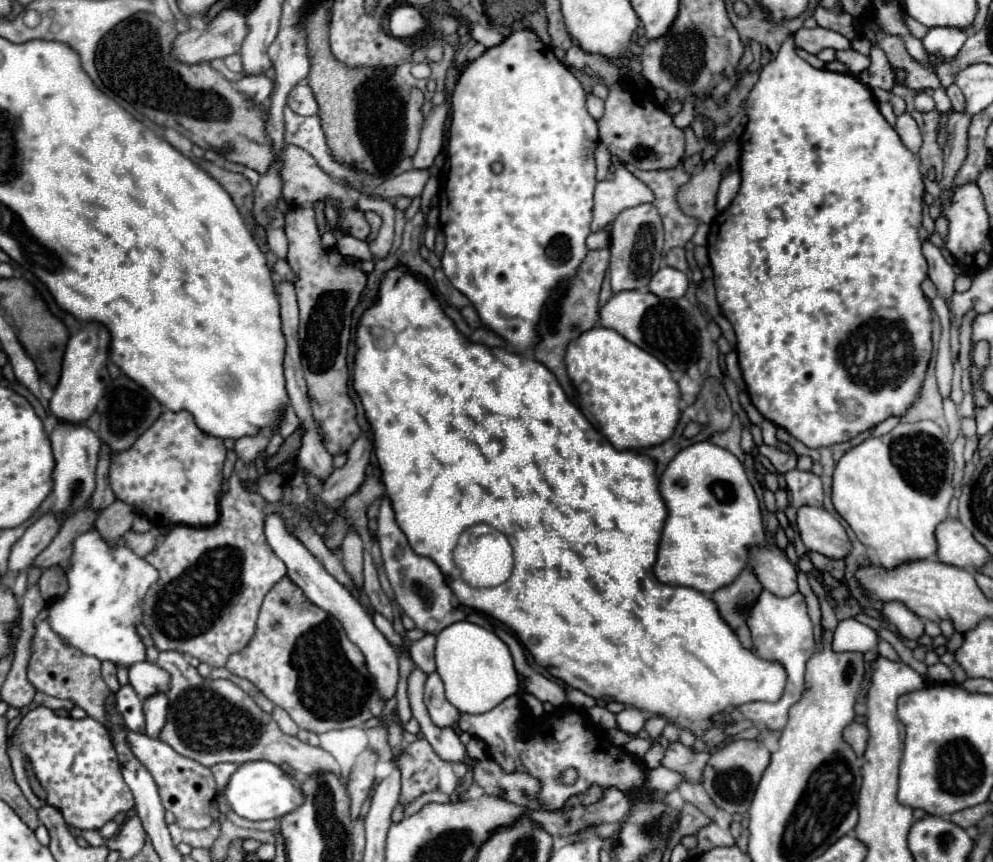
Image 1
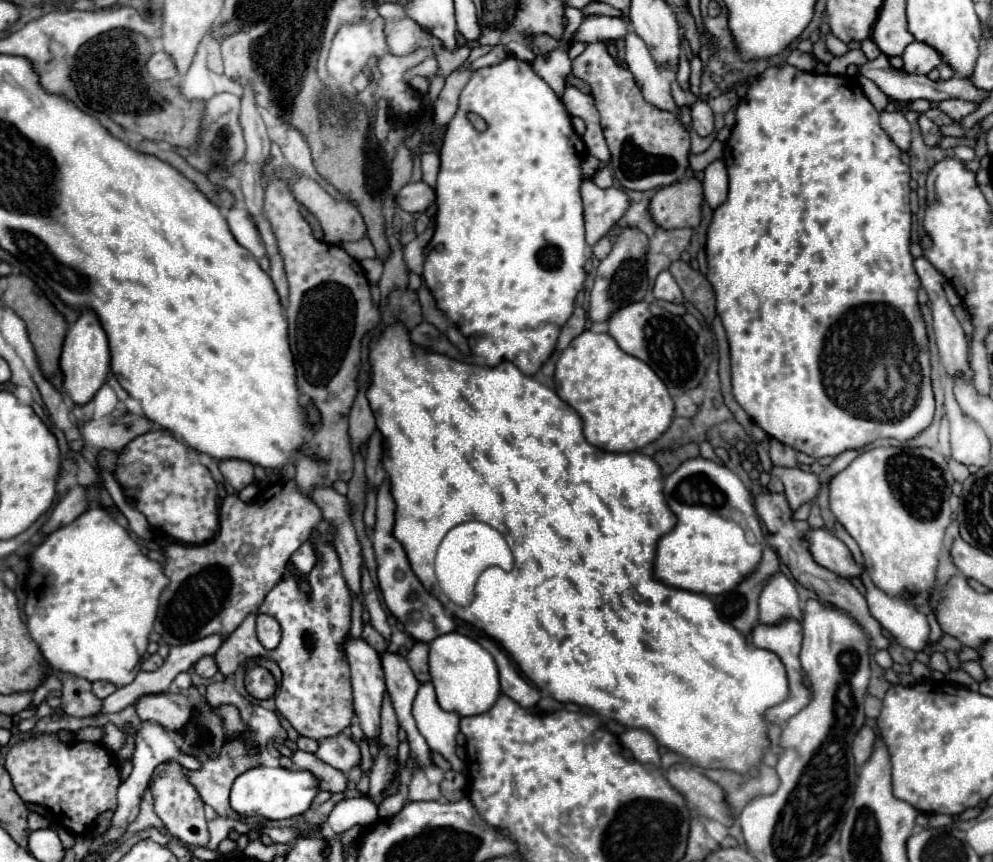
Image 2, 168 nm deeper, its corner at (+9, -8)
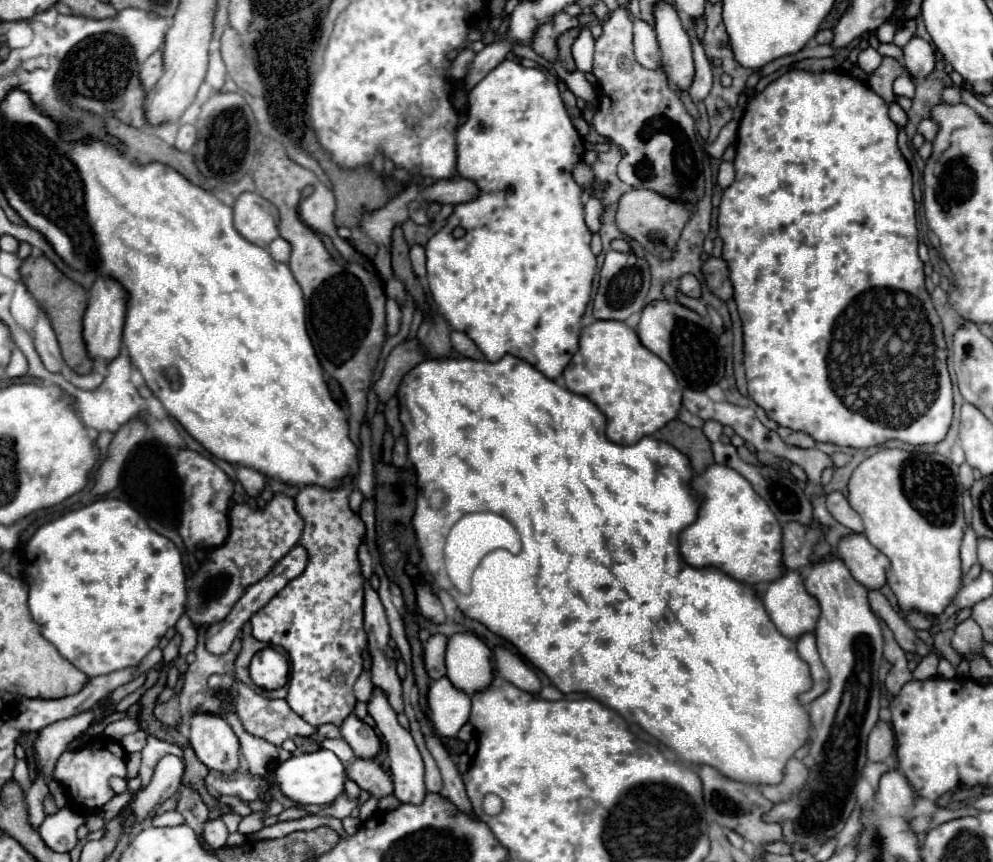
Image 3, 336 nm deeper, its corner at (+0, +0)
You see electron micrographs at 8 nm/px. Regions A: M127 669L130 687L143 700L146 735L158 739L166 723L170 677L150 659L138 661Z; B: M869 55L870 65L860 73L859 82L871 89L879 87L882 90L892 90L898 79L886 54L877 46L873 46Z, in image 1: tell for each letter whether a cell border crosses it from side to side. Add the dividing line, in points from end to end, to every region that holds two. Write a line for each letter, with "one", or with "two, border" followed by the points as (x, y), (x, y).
A: two, border (166, 693), (164, 691), (152, 692), (143, 701)
B: one

